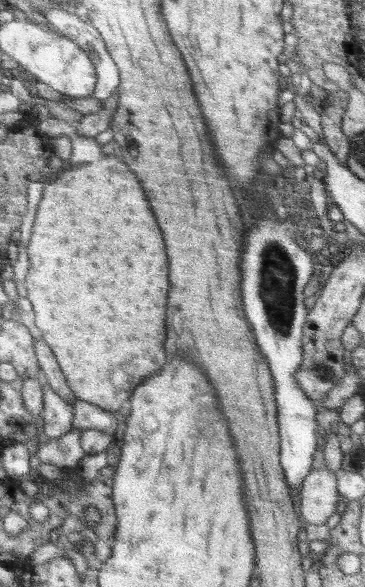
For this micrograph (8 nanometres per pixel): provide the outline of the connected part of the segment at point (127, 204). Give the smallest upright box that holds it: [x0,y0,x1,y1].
[26,155,168,412]

